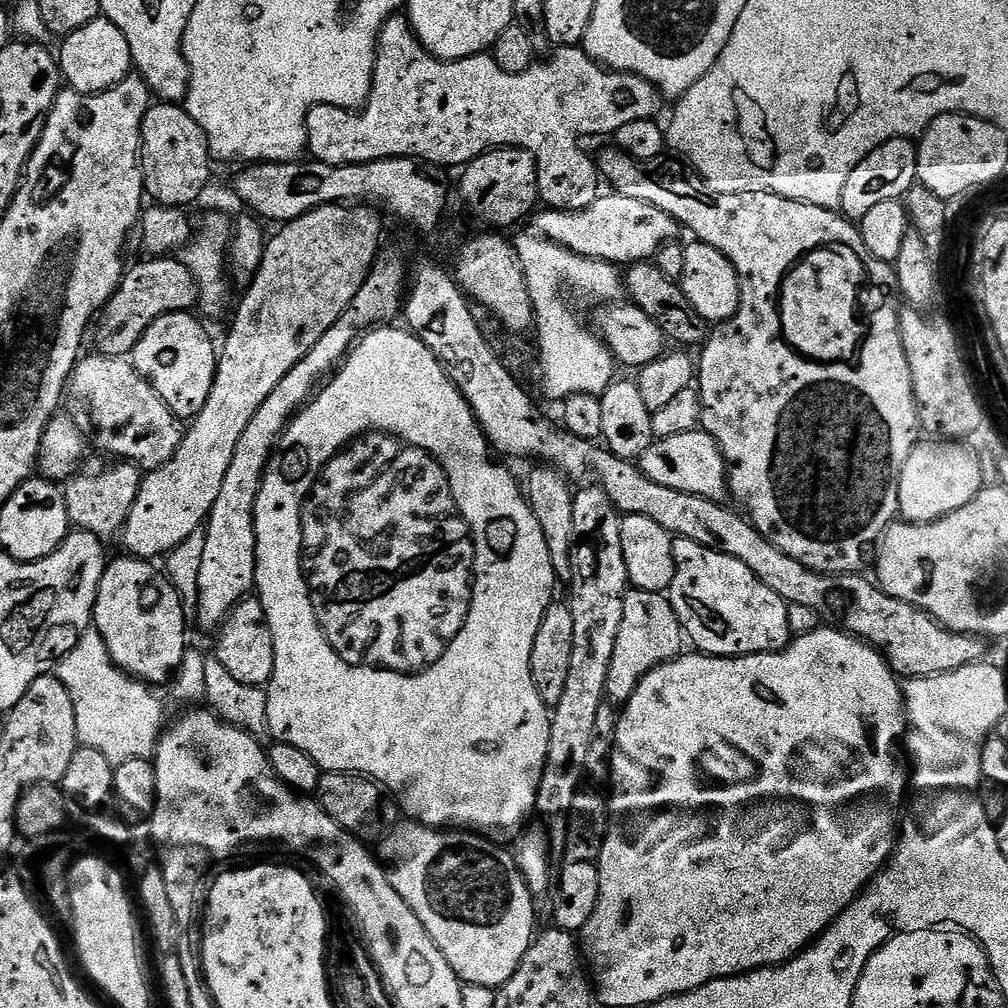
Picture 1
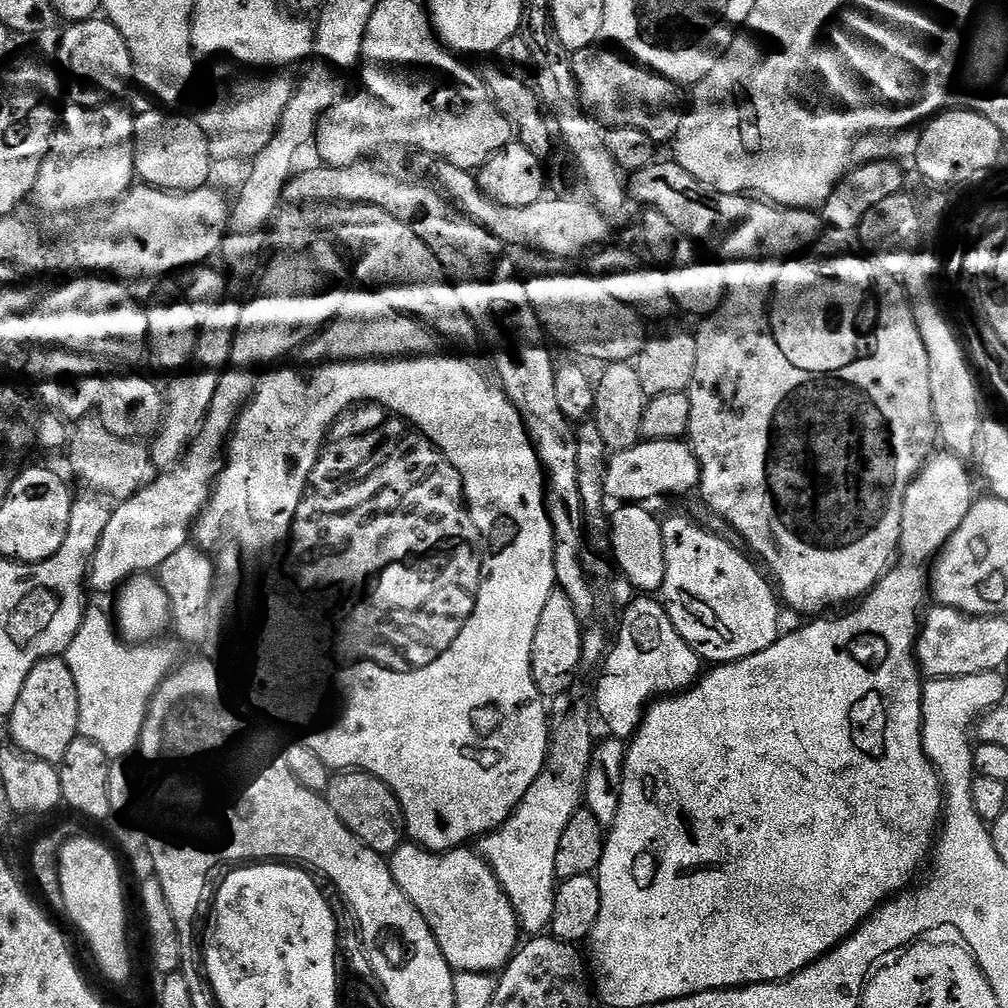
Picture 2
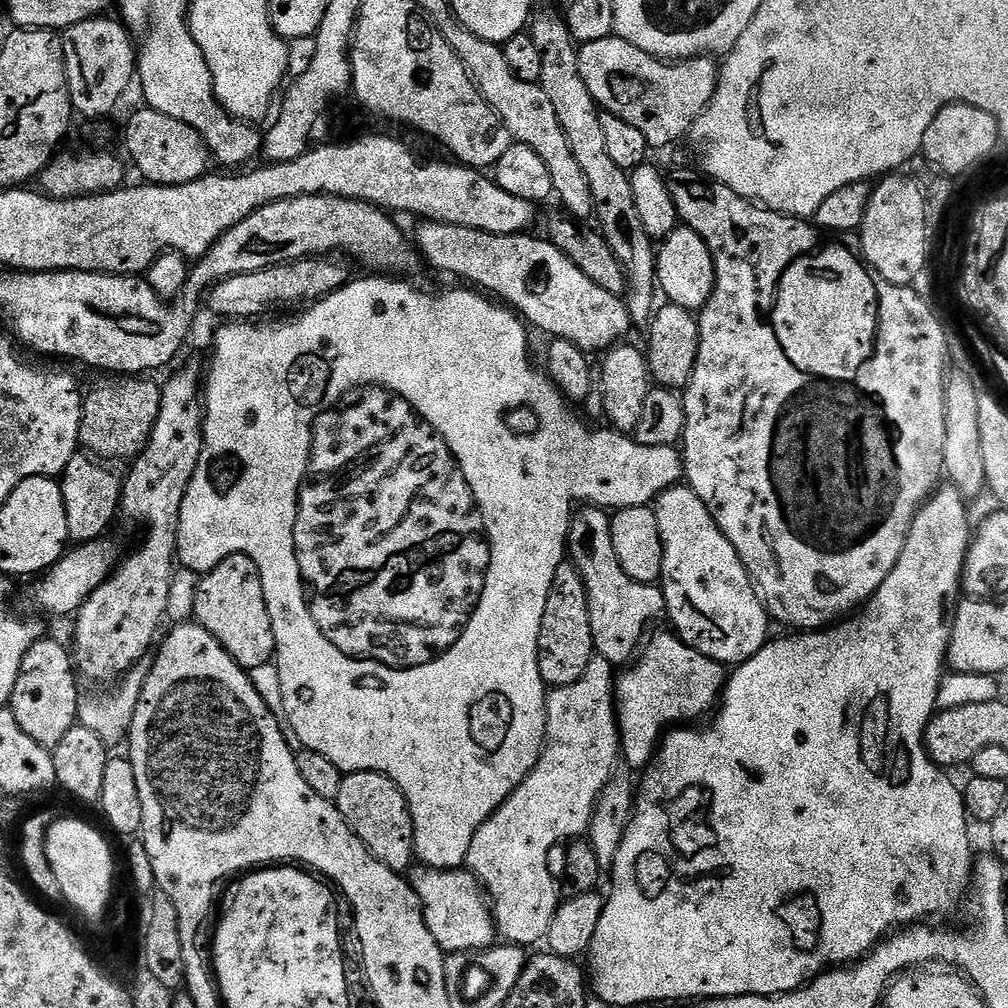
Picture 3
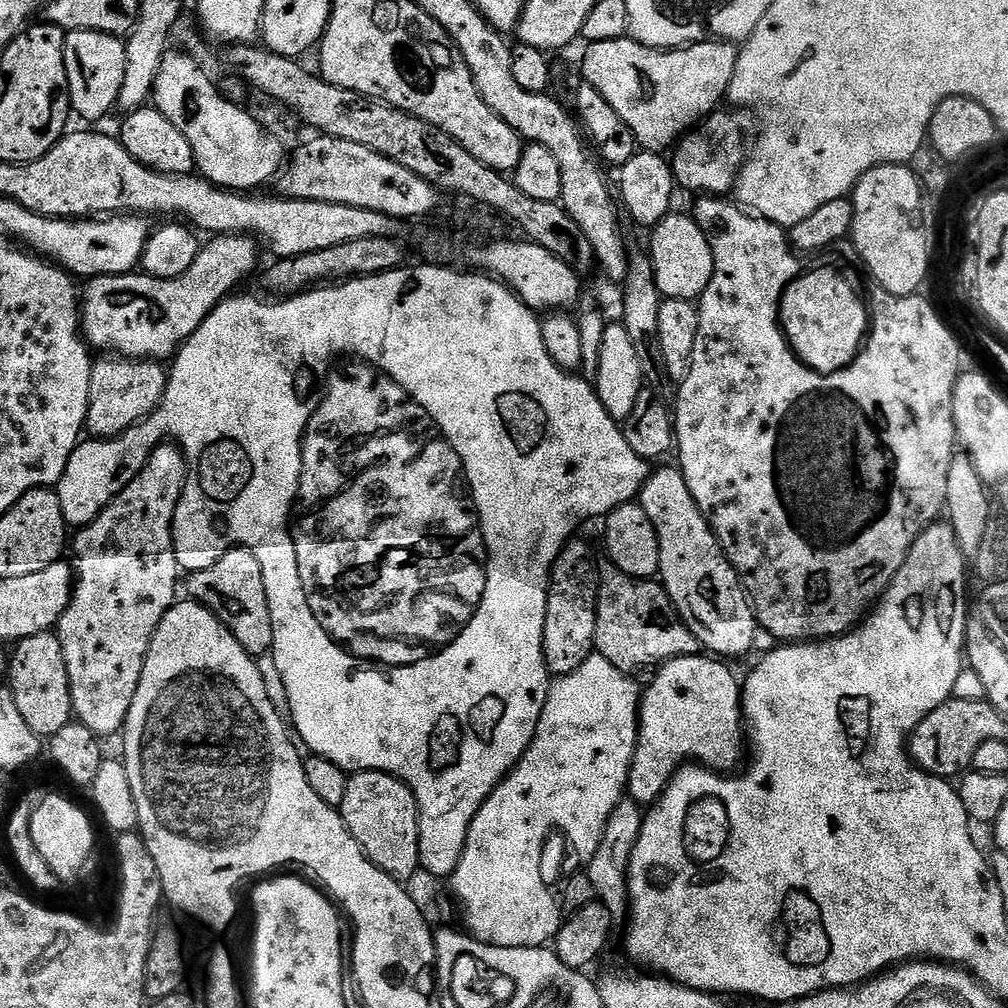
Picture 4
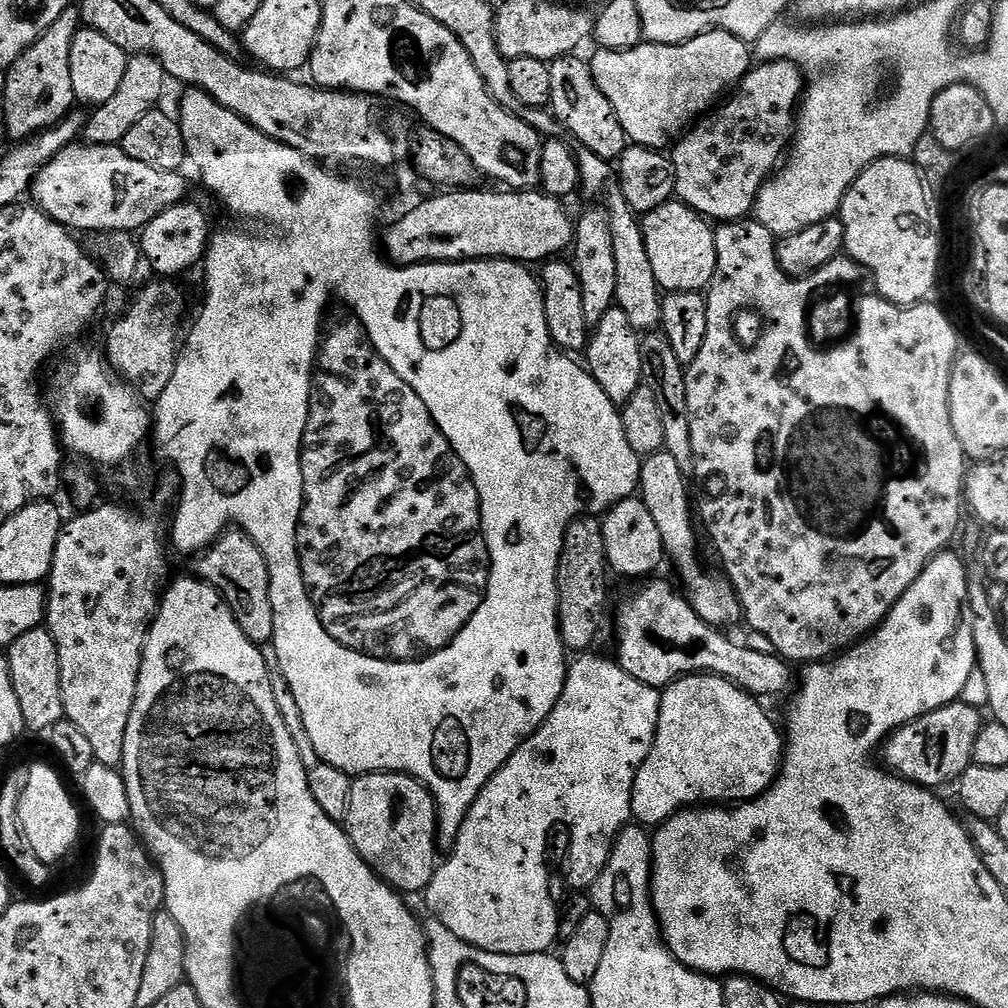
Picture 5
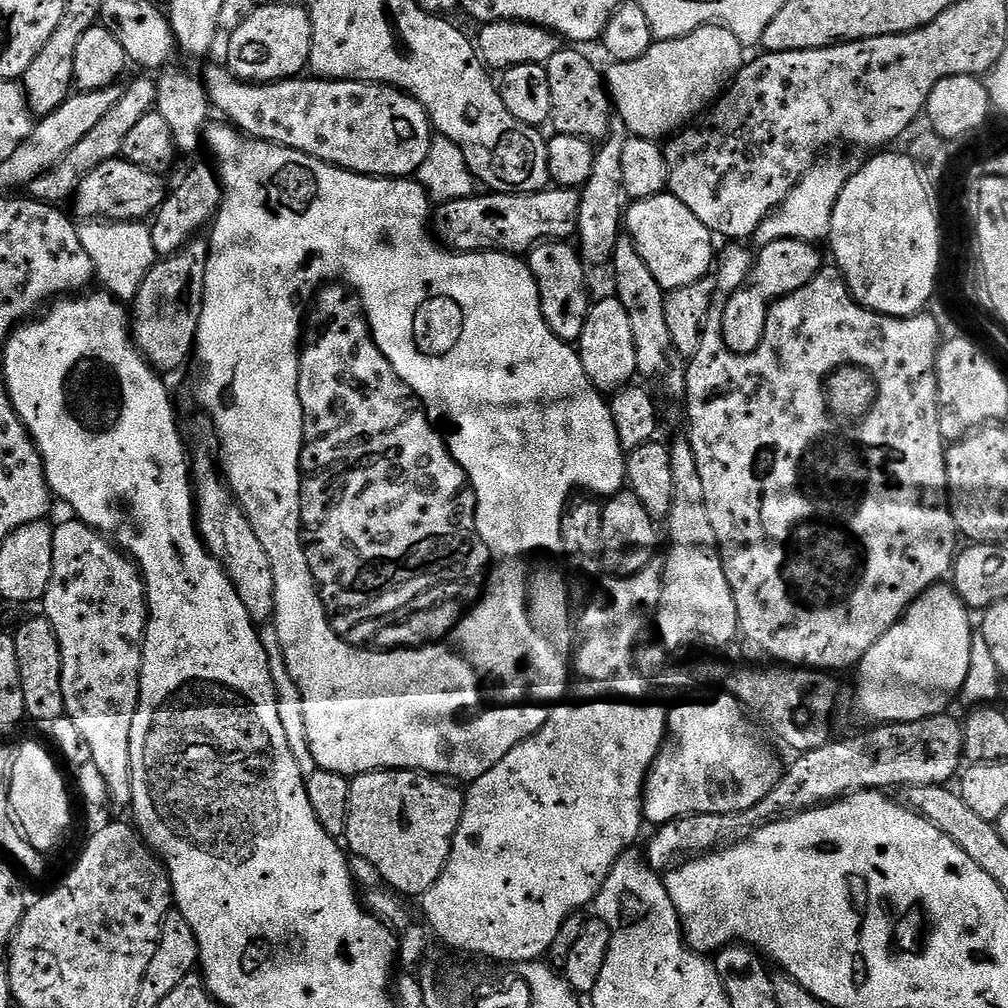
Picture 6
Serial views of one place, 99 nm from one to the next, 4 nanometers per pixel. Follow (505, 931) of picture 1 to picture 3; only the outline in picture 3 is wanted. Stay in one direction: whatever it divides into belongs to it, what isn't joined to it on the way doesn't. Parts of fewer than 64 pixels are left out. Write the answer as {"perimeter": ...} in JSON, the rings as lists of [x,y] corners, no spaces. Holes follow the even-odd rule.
{"perimeter":[[[416,866],[406,879],[416,891],[424,910],[426,926],[434,934],[434,942],[446,954],[475,954],[495,945],[498,940],[496,921],[489,897],[481,883],[464,868],[425,868]]]}

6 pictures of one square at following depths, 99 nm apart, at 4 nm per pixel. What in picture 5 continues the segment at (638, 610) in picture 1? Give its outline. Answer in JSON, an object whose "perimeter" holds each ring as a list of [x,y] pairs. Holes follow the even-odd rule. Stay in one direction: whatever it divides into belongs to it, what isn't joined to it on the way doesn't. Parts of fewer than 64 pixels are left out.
{"perimeter":[[[709,672],[679,676],[663,689],[656,737],[646,762],[642,762],[634,778],[632,820],[641,826],[659,826],[675,812],[691,806],[735,806],[768,791],[779,775],[786,740],[760,704],[763,703],[757,697],[742,691],[737,684]]]}

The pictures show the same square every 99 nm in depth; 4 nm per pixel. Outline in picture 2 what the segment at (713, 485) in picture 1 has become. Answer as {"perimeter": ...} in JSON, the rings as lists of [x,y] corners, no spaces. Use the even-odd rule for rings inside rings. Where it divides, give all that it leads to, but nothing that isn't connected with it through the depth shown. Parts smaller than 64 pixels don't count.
{"perimeter":[[[644,440],[615,453],[609,459],[604,475],[604,491],[616,502],[648,502],[659,496],[676,496],[697,487],[701,478],[700,460],[692,451],[691,443],[679,440]]]}

